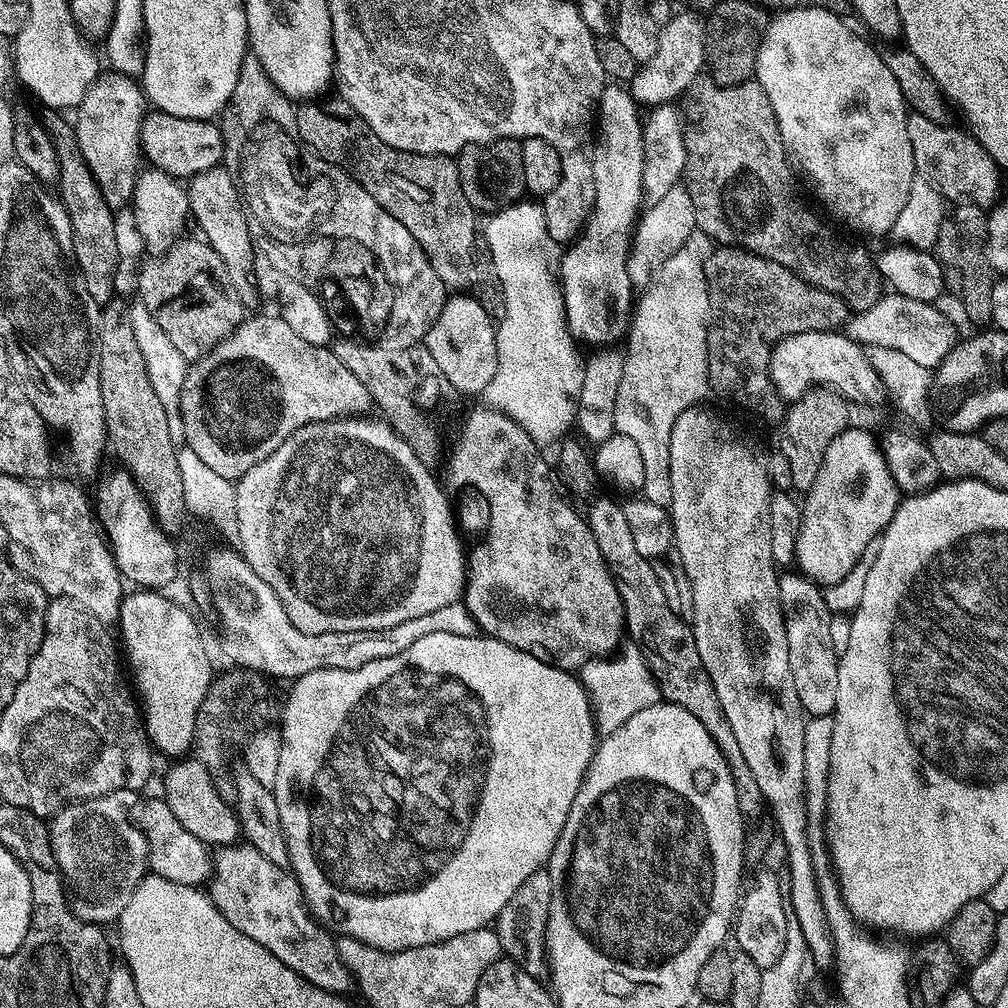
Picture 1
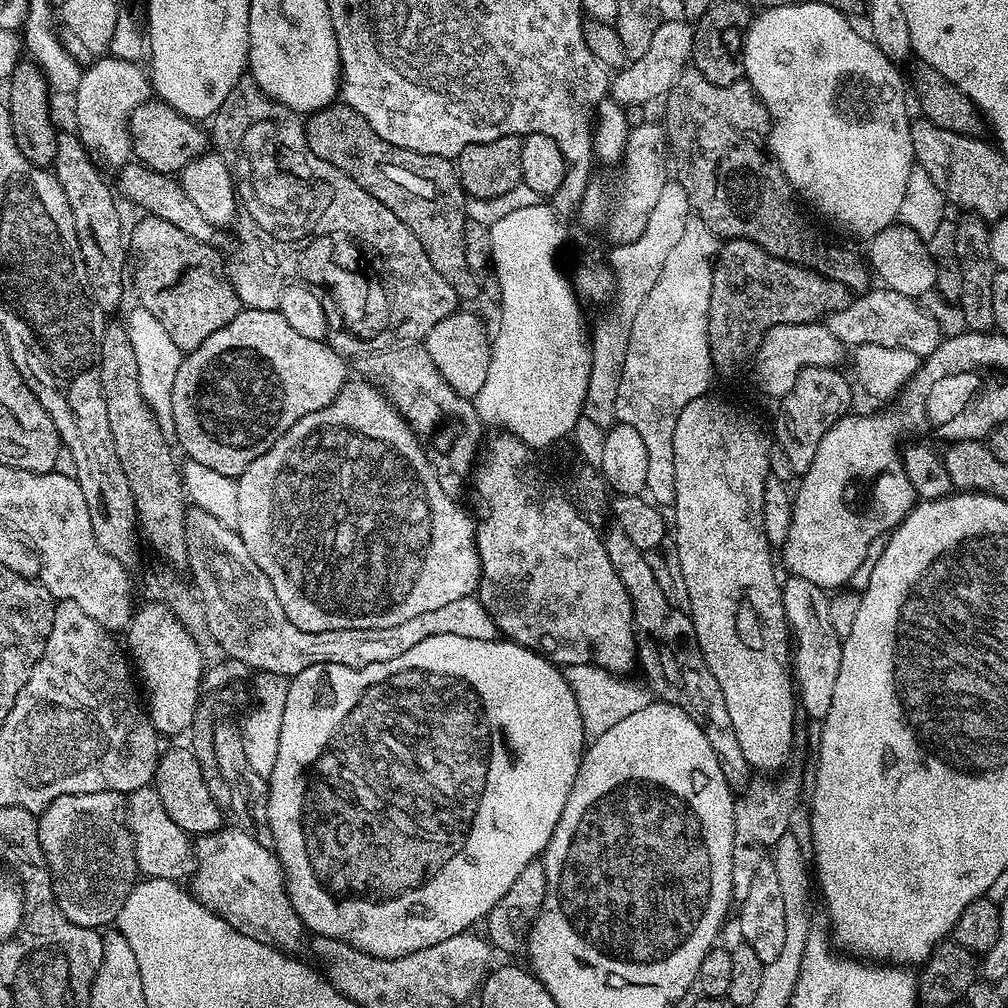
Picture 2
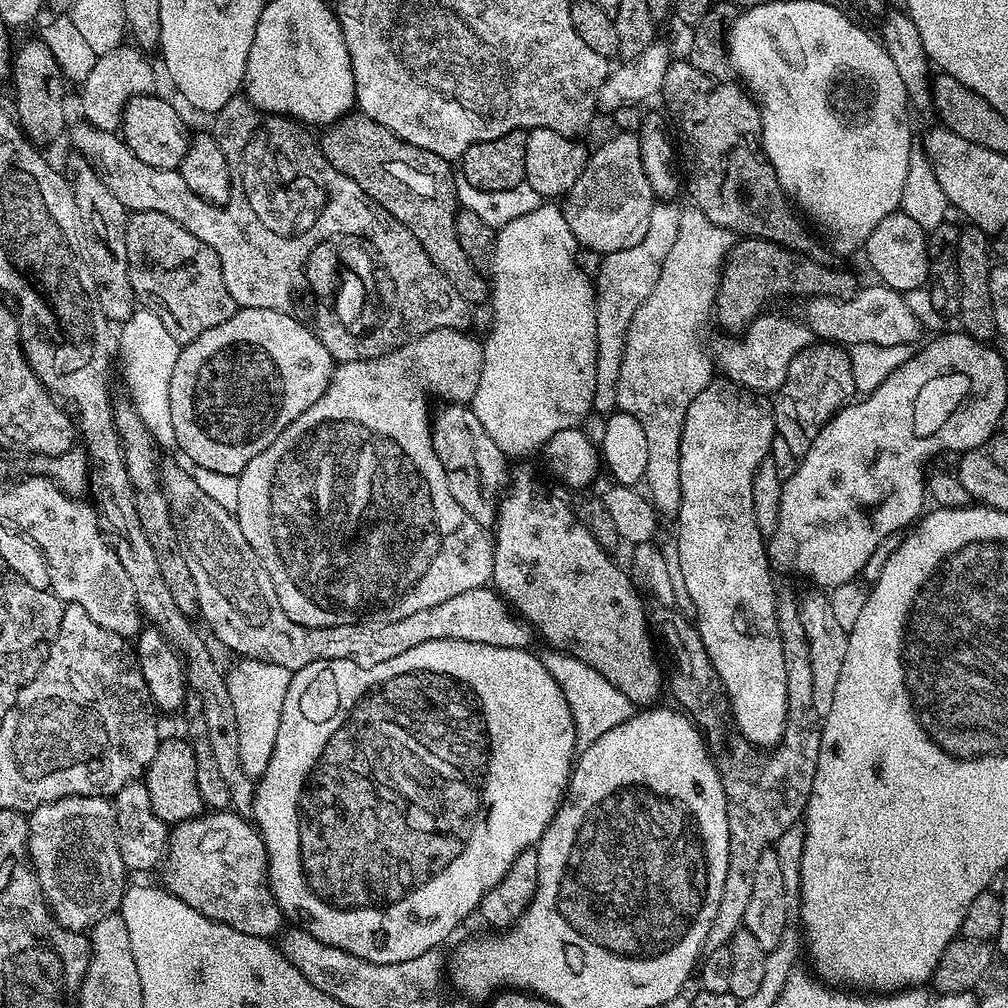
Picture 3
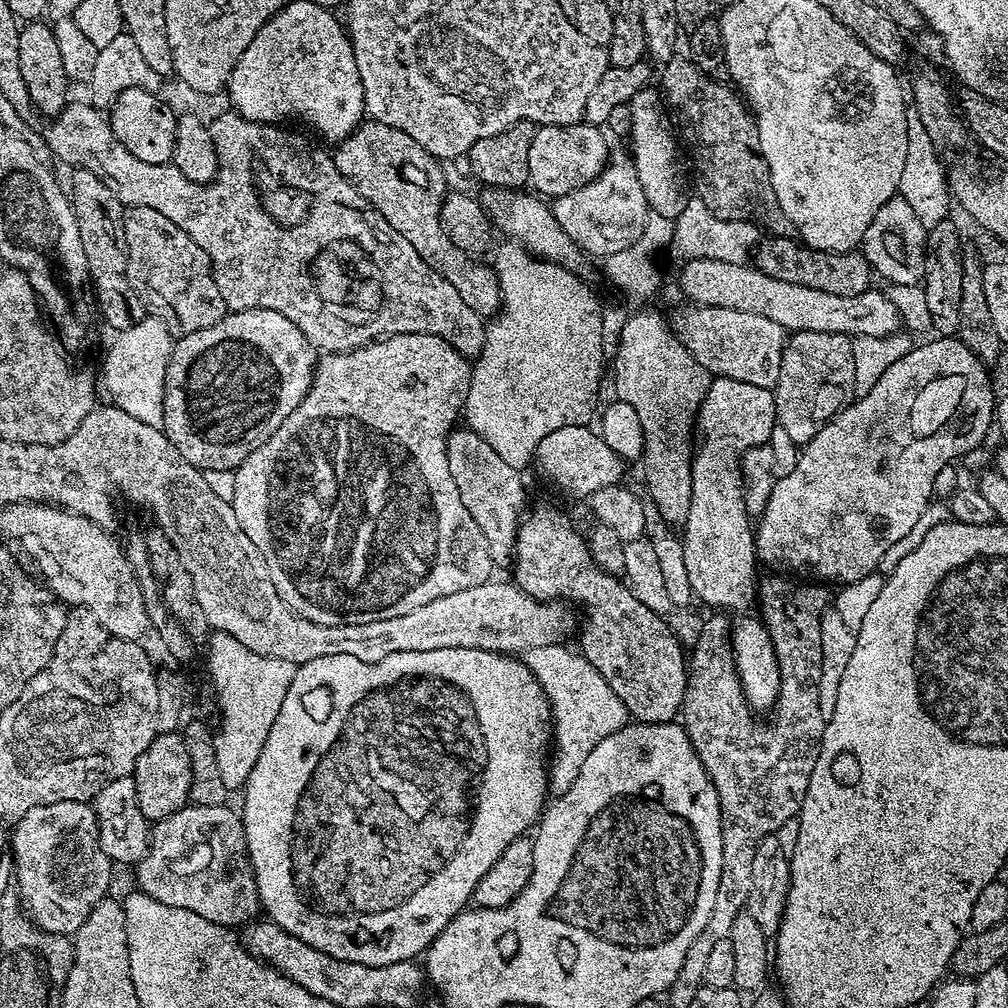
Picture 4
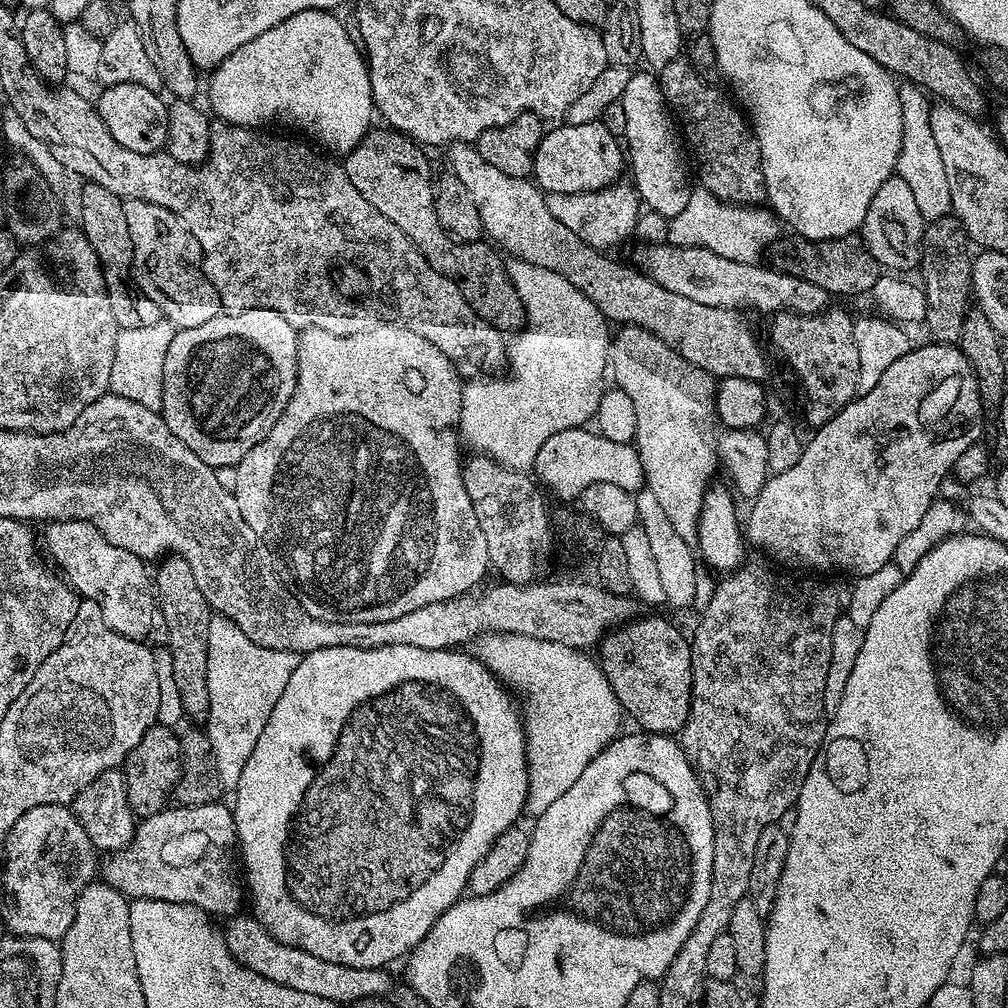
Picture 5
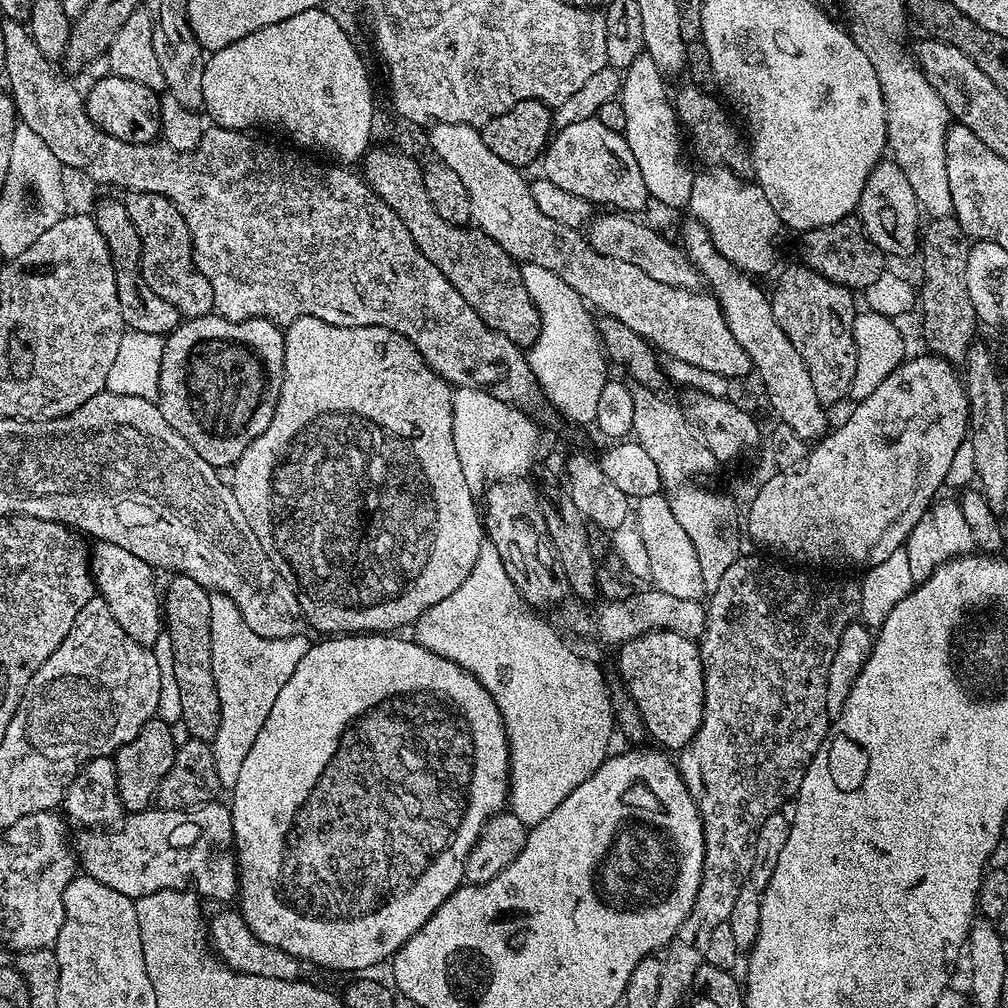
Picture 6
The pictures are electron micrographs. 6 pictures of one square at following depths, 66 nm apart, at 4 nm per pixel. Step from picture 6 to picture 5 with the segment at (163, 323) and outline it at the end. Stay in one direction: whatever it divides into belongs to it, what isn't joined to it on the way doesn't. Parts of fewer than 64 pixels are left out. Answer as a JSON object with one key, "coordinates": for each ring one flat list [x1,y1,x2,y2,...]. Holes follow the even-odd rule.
{"coordinates":[[85,183,83,187,78,224,90,246,94,246,94,254,98,254,100,259,106,290,110,294,110,307,114,309,114,318,120,323,121,329,154,326,154,322,162,319,158,302,150,302,150,298,141,296,130,283,132,243,130,230,126,230,124,201,110,190,106,190,106,186]]}

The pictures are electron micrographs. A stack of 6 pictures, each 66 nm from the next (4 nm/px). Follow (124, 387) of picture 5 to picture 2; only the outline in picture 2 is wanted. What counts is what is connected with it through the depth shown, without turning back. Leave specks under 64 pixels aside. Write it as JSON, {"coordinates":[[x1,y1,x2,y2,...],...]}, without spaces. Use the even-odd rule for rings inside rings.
{"coordinates":[[136,306,126,319,126,327,128,337,130,338,130,346,134,348,134,359,138,362,138,382,142,390,142,398,148,403,150,410,162,434,171,437,174,433,174,414,172,413,172,391,174,390,174,374,178,374,178,366,182,359,182,353,178,350,178,346,174,346,174,341,170,339,170,334,166,330,166,326,162,326,158,322,158,318,154,318,154,314,150,314,150,310]]}

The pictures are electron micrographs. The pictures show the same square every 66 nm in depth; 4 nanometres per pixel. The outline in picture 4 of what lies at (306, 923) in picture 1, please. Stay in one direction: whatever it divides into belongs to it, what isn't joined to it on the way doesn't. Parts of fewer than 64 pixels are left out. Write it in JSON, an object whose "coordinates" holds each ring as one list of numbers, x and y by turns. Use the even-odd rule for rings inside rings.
{"coordinates":[[189,803,174,814,155,821,150,832,148,853,135,865,135,887,162,902,166,908,181,908,194,916,200,916,206,924,219,924,221,929,243,926,261,915,260,895,256,889,256,875,248,857,248,843,244,837,244,822,239,811,228,808,227,803,218,806,202,806]]}

